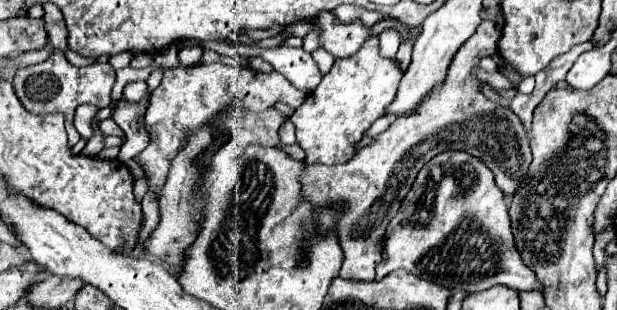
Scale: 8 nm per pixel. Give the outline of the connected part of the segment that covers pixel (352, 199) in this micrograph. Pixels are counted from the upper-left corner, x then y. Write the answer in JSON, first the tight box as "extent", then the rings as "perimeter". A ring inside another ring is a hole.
{"extent":[302,20,532,280],"perimeter":[[[482,20],[476,34],[456,52],[444,84],[436,88],[414,114],[394,120],[374,144],[358,150],[350,162],[308,166],[304,170],[302,194],[316,204],[320,228],[334,226],[338,232],[344,250],[342,278],[374,280],[374,268],[382,260],[386,226],[396,216],[420,168],[436,154],[444,150],[464,150],[480,158],[494,172],[496,184],[506,198],[512,198],[518,192],[518,186],[522,186],[522,178],[526,178],[532,162],[526,128],[510,108],[488,100],[480,92],[480,80],[476,76],[480,60],[498,48],[498,38],[500,32],[494,22]],[[334,204],[346,204],[346,214],[342,214],[338,222],[332,222],[332,214],[328,212]]]}

